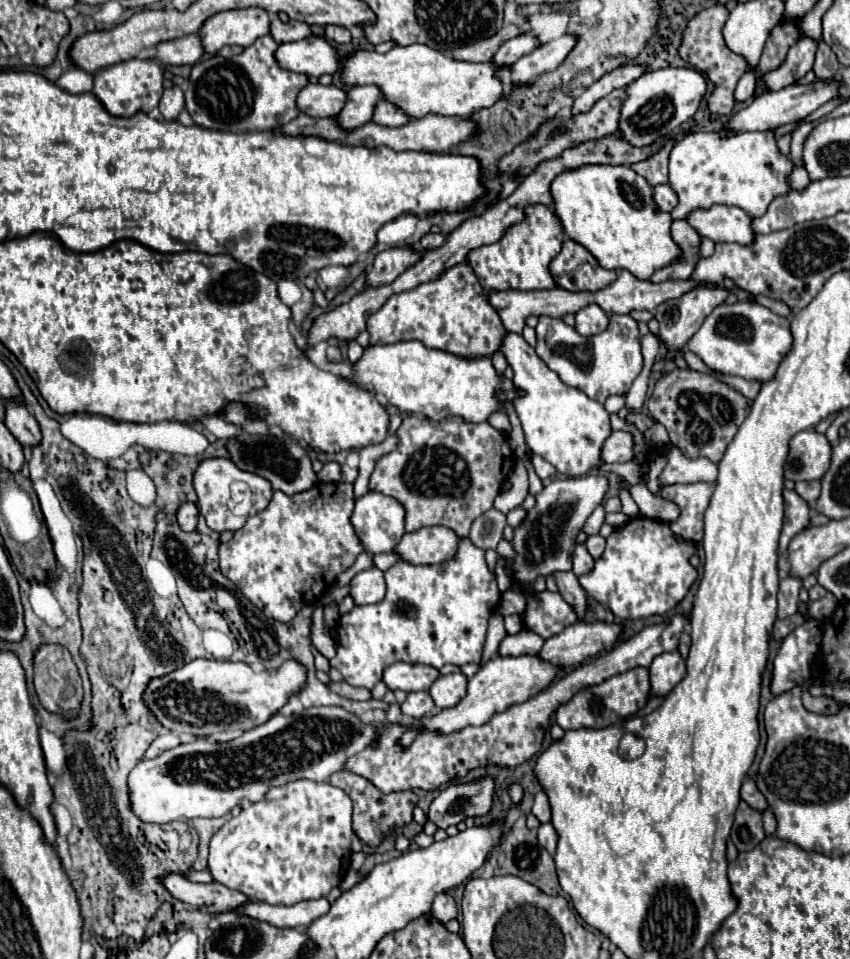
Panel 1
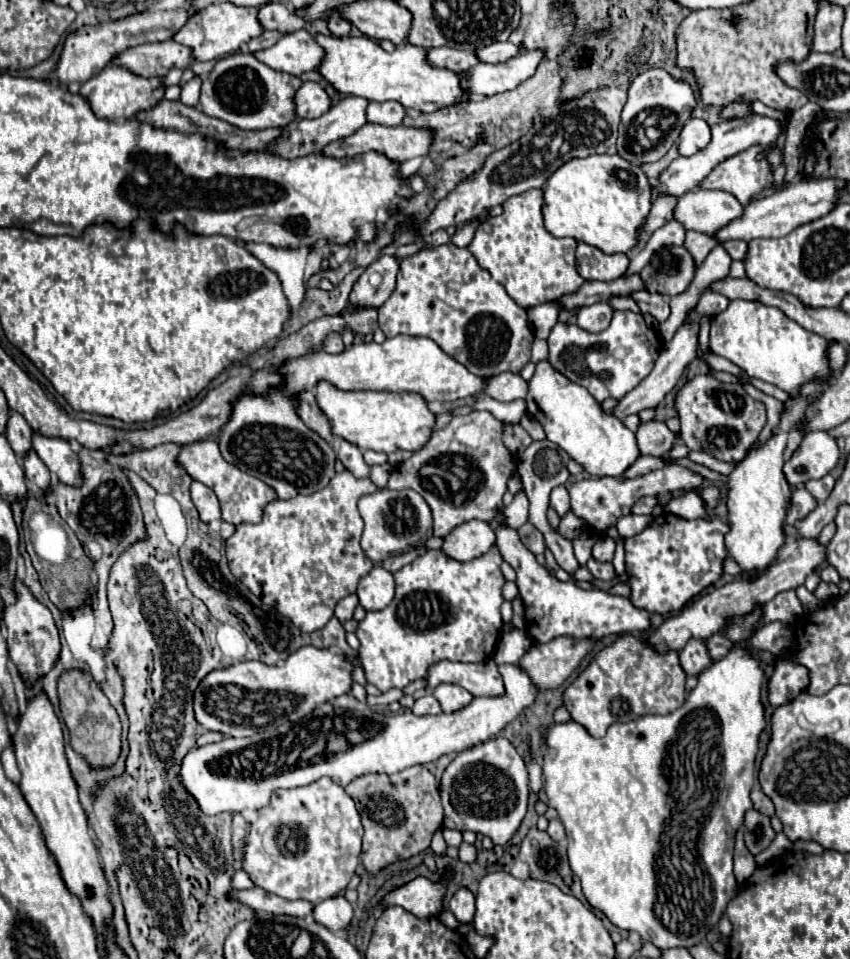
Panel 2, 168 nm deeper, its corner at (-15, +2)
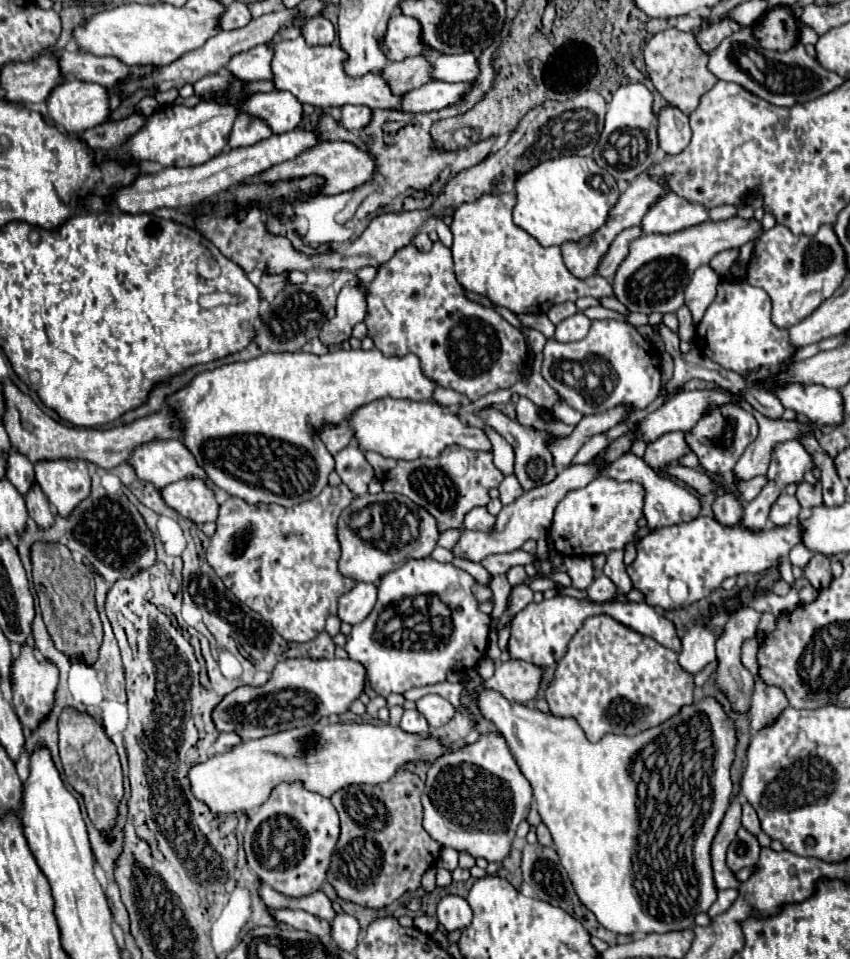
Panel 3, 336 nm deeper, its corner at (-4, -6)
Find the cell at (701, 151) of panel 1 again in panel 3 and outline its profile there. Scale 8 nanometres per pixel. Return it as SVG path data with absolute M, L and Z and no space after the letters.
M666 106L658 112L658 144L666 154L680 154L692 138L688 116L676 106Z

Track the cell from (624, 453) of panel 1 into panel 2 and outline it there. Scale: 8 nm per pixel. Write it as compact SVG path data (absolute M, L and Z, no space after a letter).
M657 420L641 424L635 436L641 456L663 456L671 450L675 442L675 434L671 434L665 422L657 422Z

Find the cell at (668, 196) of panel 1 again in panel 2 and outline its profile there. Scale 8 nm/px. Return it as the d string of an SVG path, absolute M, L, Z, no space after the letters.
M663 194L657 200L653 200L653 208L651 208L651 214L647 220L647 238L643 238L643 246L647 244L653 230L657 230L663 224L667 224L669 220L673 220L675 206L677 206L677 196L671 196L671 194Z

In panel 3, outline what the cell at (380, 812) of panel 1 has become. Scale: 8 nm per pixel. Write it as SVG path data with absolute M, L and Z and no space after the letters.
M400 768L388 782L368 786L368 784L352 784L330 796L338 816L340 816L340 838L334 846L330 868L326 872L326 882L336 890L338 898L354 902L358 906L380 910L390 906L406 892L414 892L420 888L420 880L426 870L430 870L442 846L434 842L428 832L422 828L422 806L420 794L424 790L424 782L410 770Z

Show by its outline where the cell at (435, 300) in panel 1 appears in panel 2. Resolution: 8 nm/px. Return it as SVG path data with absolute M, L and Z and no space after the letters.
M455 244L421 250L401 260L397 288L391 298L379 308L379 328L387 338L393 338L397 334L431 338L443 352L483 378L493 378L507 370L521 372L521 368L531 360L533 332L527 322L527 312L511 298L507 298L507 292L497 282L493 282L491 274L487 274L487 270L477 264L467 248L457 248Z

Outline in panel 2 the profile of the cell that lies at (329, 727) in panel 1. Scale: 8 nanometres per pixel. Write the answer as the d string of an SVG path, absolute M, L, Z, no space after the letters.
M503 664L499 666L499 674L505 684L503 694L477 696L469 706L453 714L415 716L409 710L393 716L371 710L367 710L367 714L355 710L353 714L325 702L301 722L287 724L285 732L281 728L263 730L263 734L253 734L249 738L225 738L215 744L193 748L181 760L181 786L197 800L203 814L215 816L219 812L233 814L247 808L263 808L269 804L273 790L305 786L321 776L329 776L339 786L347 786L363 774L393 774L413 764L433 762L443 754L461 752L489 740L535 702L539 688L521 666Z

